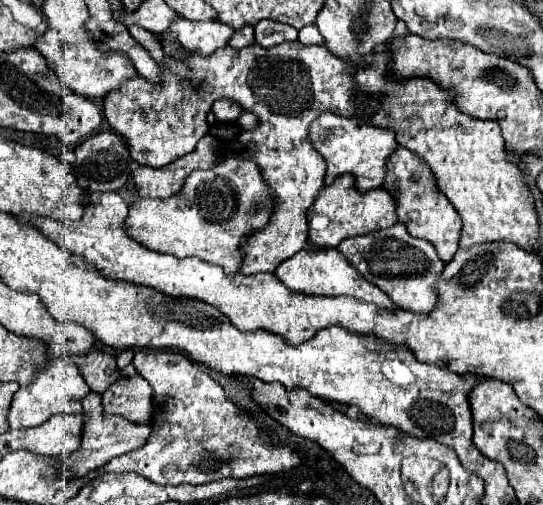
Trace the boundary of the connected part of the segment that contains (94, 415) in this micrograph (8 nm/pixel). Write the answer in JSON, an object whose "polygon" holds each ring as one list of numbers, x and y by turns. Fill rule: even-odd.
{"polygon":[[90,392,84,398,84,426,82,426,82,442,80,448,72,454,72,456,60,456,60,464,64,470,64,474,74,480,74,478,82,478,92,470,102,468,106,462,110,462,116,456,122,456,138,446,142,446,146,442,146,438,150,436,150,424,138,426,128,422,124,416,110,416,106,412,102,412,102,396]]}

